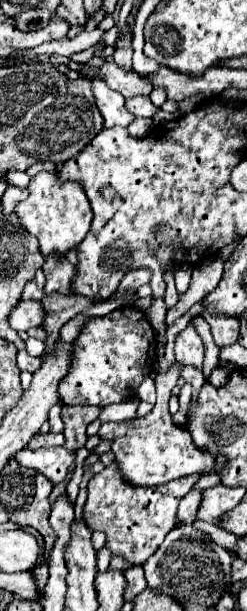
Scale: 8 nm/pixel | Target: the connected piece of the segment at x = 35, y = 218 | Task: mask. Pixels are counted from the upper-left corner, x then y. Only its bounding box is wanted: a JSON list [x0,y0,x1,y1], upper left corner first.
[16,173,92,257]

